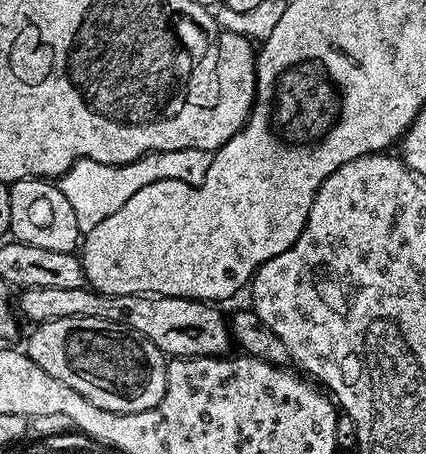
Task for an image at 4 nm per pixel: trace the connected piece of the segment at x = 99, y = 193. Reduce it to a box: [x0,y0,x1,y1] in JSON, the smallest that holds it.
[58,149,212,235]

